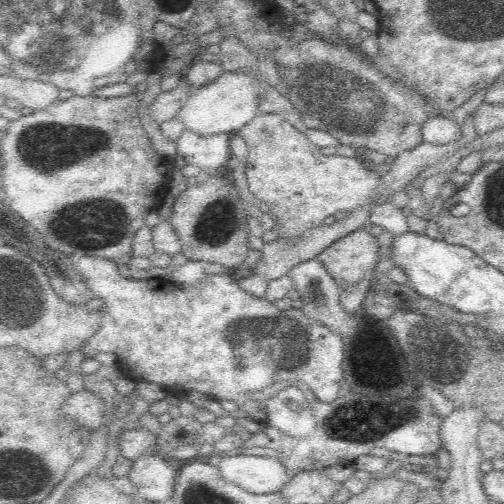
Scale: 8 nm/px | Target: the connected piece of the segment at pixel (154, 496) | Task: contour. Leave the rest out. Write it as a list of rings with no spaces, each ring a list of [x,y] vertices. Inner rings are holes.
[[[154,453],[141,456],[139,459],[131,462],[131,467],[122,470],[128,476],[134,485],[135,496],[138,499],[161,503],[173,498],[173,490],[176,482],[176,473],[178,469],[172,461],[168,461]]]

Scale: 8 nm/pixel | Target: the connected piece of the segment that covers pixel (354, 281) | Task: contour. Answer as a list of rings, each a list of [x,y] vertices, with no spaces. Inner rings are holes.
[[[363,227],[336,240],[317,256],[335,280],[340,292],[340,305],[346,313],[352,315],[360,311],[367,293],[371,290],[378,254],[380,254],[380,245],[377,237],[374,237],[369,229]]]

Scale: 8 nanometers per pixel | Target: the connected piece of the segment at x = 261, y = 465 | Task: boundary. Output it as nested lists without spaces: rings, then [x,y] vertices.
[[[222,454],[218,465],[221,477],[228,482],[240,482],[244,490],[254,494],[268,494],[280,490],[292,478],[278,458],[262,456],[234,456]]]

